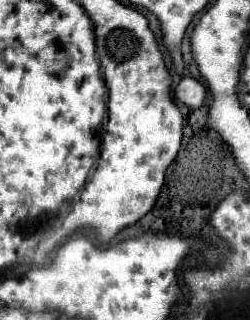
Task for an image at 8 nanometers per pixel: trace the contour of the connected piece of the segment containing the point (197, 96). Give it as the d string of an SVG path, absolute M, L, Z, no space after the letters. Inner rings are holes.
M192 76L182 78L182 82L176 86L176 98L186 104L188 108L202 108L206 104L208 92L206 88Z

